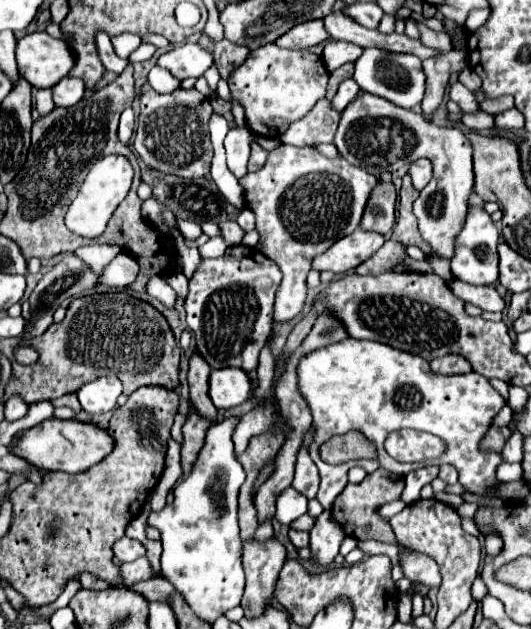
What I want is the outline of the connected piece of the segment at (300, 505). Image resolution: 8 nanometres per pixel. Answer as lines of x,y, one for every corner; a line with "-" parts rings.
292,486
286,488
280,496
278,496
278,502
276,502
276,520
280,524
290,524
294,522
298,516
306,514
306,508
308,508
308,500
296,492

